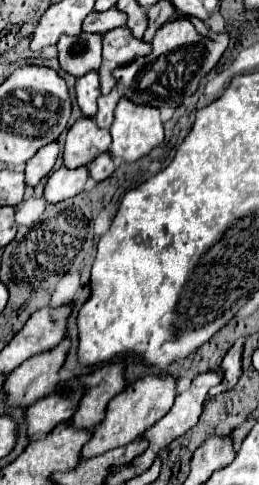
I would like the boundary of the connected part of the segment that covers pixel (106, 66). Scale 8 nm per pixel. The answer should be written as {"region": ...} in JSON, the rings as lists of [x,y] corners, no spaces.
{"region":[[[118,27],[114,31],[104,33],[102,67],[98,69],[102,93],[108,93],[116,85],[116,79],[112,75],[114,69],[128,65],[132,63],[132,59],[148,55],[150,51],[152,51],[152,45],[142,39],[136,39],[128,27]]]}

